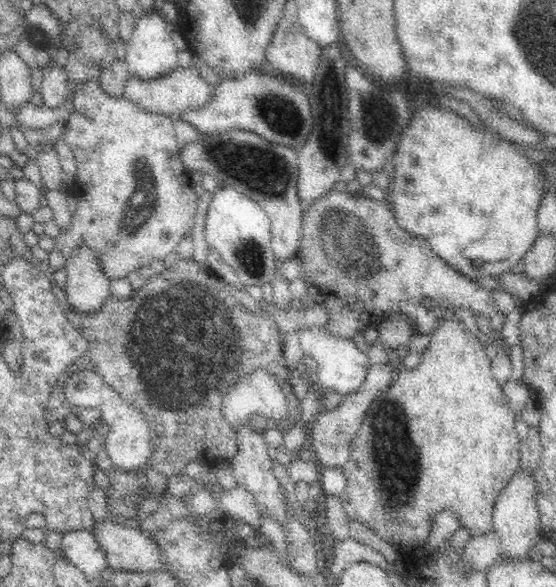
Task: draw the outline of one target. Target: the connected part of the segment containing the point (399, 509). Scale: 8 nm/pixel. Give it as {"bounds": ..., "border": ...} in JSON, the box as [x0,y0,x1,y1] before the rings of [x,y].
{"bounds":[338,317,521,558],"border":[[[455,317],[444,319],[441,327],[431,338],[431,344],[428,349],[422,352],[422,363],[414,369],[400,372],[398,381],[390,387],[390,399],[394,399],[404,409],[406,419],[408,419],[408,435],[410,435],[412,443],[416,445],[416,451],[420,455],[420,463],[412,465],[412,475],[406,475],[406,491],[386,491],[386,489],[384,491],[372,491],[372,489],[368,489],[368,449],[374,449],[374,437],[370,437],[368,431],[357,431],[353,437],[348,461],[342,469],[344,475],[347,477],[347,487],[340,493],[338,499],[343,503],[343,508],[350,521],[356,524],[359,529],[370,529],[376,537],[380,537],[382,541],[386,541],[388,545],[392,545],[400,557],[415,558],[417,552],[421,551],[422,547],[424,547],[424,543],[426,543],[426,539],[428,539],[428,535],[432,531],[436,515],[440,515],[442,511],[450,511],[456,517],[456,521],[460,525],[459,527],[465,529],[470,538],[482,537],[482,535],[490,533],[492,530],[491,517],[496,500],[518,473],[521,439],[518,438],[518,432],[516,432],[516,425],[514,424],[516,417],[513,411],[507,406],[502,386],[497,381],[494,381],[493,373],[491,372],[491,361],[486,356],[486,352],[484,352],[484,345],[485,343],[480,343],[480,341],[472,337]]]}

